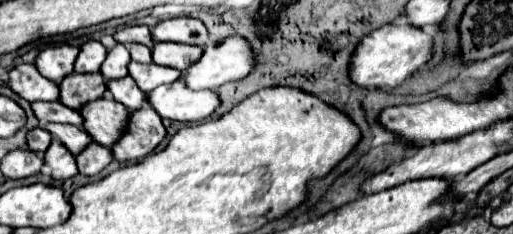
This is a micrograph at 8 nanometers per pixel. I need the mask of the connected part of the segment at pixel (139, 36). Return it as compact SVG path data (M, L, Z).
M130 26L130 28L122 28L118 32L112 34L112 38L122 38L122 44L126 42L138 42L138 44L144 44L148 48L154 46L154 42L150 40L150 28L148 26Z

